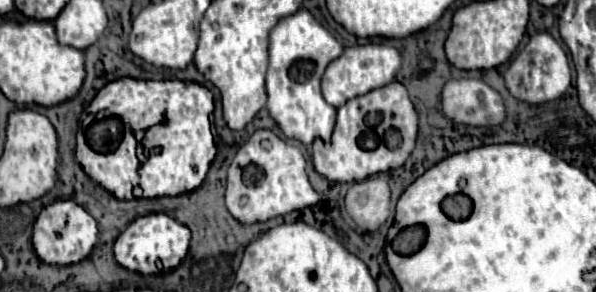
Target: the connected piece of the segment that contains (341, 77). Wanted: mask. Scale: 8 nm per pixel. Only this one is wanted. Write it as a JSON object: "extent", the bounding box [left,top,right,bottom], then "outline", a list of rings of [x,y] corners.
{"extent":[321,44,401,108],"outline":[[[363,44],[363,46],[353,46],[353,48],[345,48],[343,54],[333,60],[327,70],[325,76],[321,80],[321,88],[323,88],[323,98],[339,108],[341,104],[345,104],[347,100],[351,100],[353,96],[361,96],[373,88],[381,88],[389,82],[393,82],[397,70],[401,66],[401,54],[385,44]]]}

